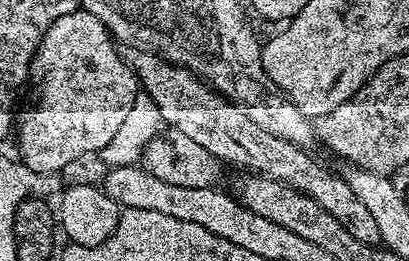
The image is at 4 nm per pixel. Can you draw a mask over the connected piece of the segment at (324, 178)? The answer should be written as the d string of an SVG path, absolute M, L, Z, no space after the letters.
M129 45L121 48L122 58L134 70L143 92L150 95L160 111L160 117L166 127L180 129L191 141L197 141L203 149L208 149L212 157L225 164L232 163L246 173L267 175L282 183L285 187L296 189L312 201L316 201L329 215L336 217L356 241L367 245L378 245L382 242L380 228L376 225L372 213L364 206L364 201L352 193L345 178L340 174L333 175L324 167L320 167L309 155L309 150L295 146L280 137L272 137L268 129L260 129L256 121L252 121L249 110L224 95L218 94L209 83L198 78L187 67L171 65L161 55L149 50Z

